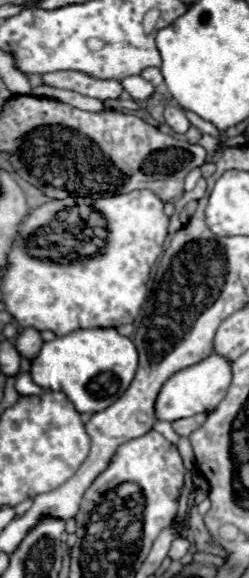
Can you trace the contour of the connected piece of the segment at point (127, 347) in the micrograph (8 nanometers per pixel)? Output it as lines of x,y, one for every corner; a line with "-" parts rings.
76,329
64,337
56,337
42,345
40,355
32,361
30,375
36,385
50,391
62,391
72,403
78,413
98,413
110,407
122,393
130,387
134,373
138,367
138,353
134,343
120,335
116,329

